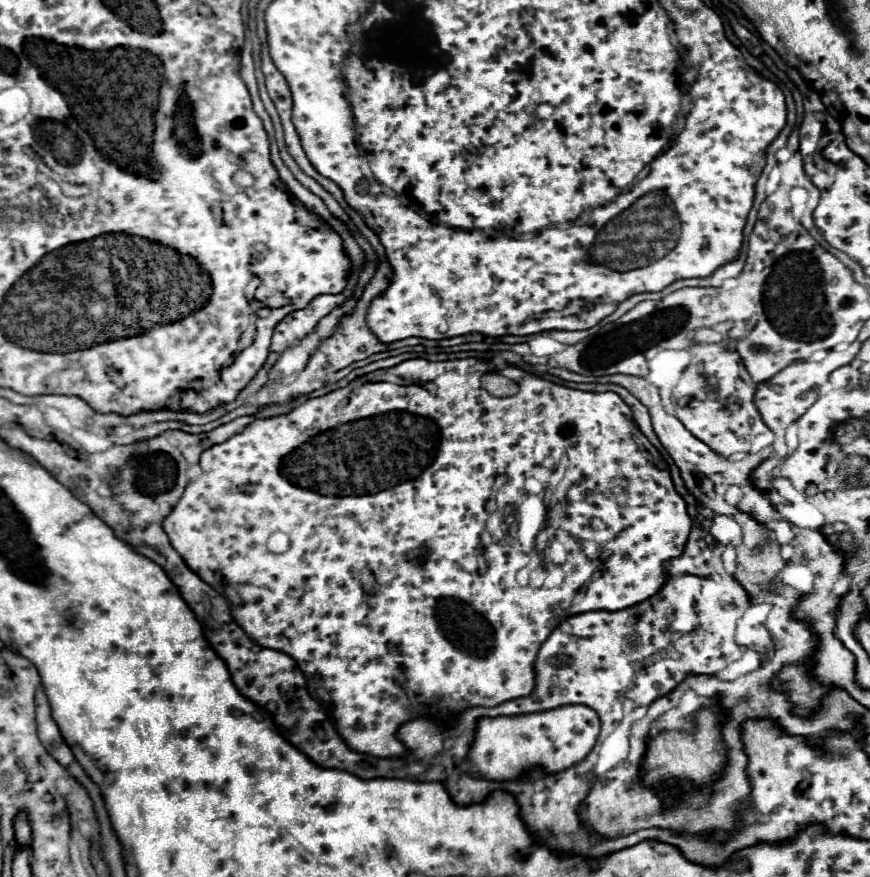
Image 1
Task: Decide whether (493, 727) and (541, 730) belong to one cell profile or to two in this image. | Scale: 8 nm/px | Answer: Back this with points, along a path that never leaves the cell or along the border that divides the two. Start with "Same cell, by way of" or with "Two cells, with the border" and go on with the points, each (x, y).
Same cell, by way of (517, 725)

